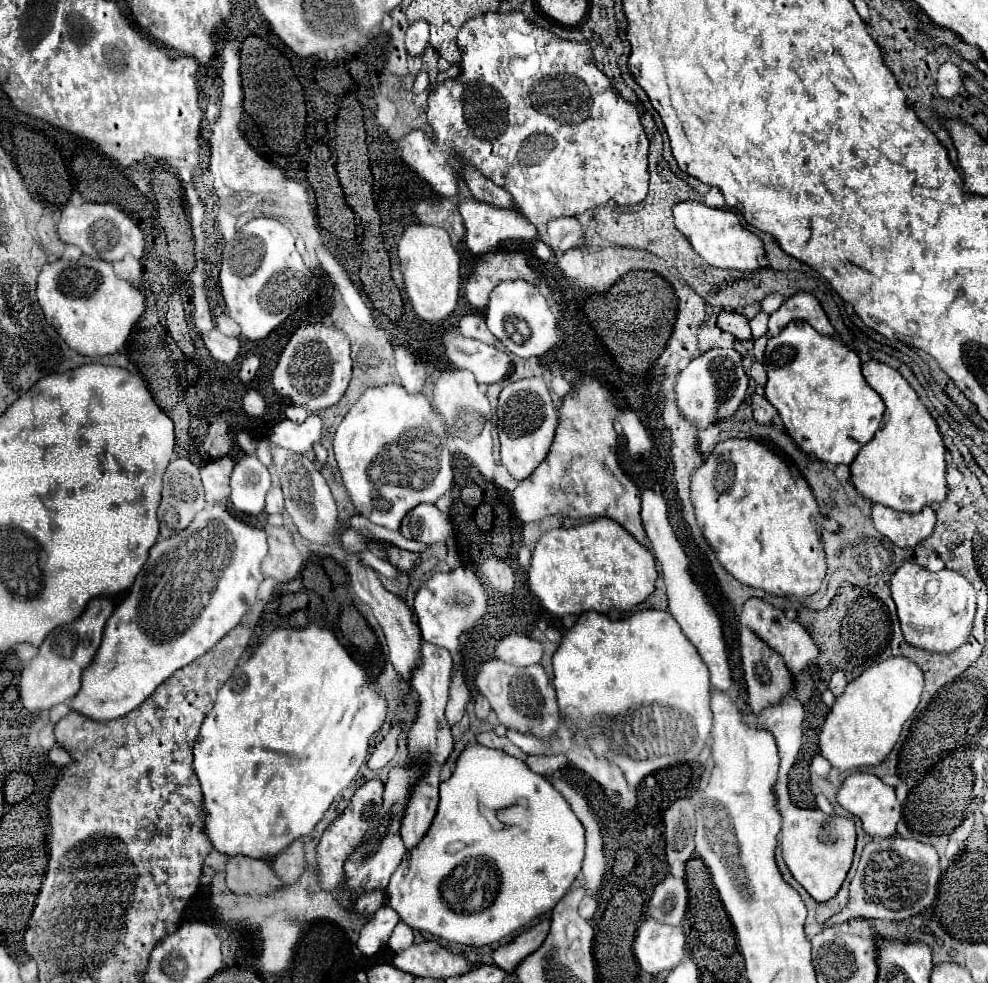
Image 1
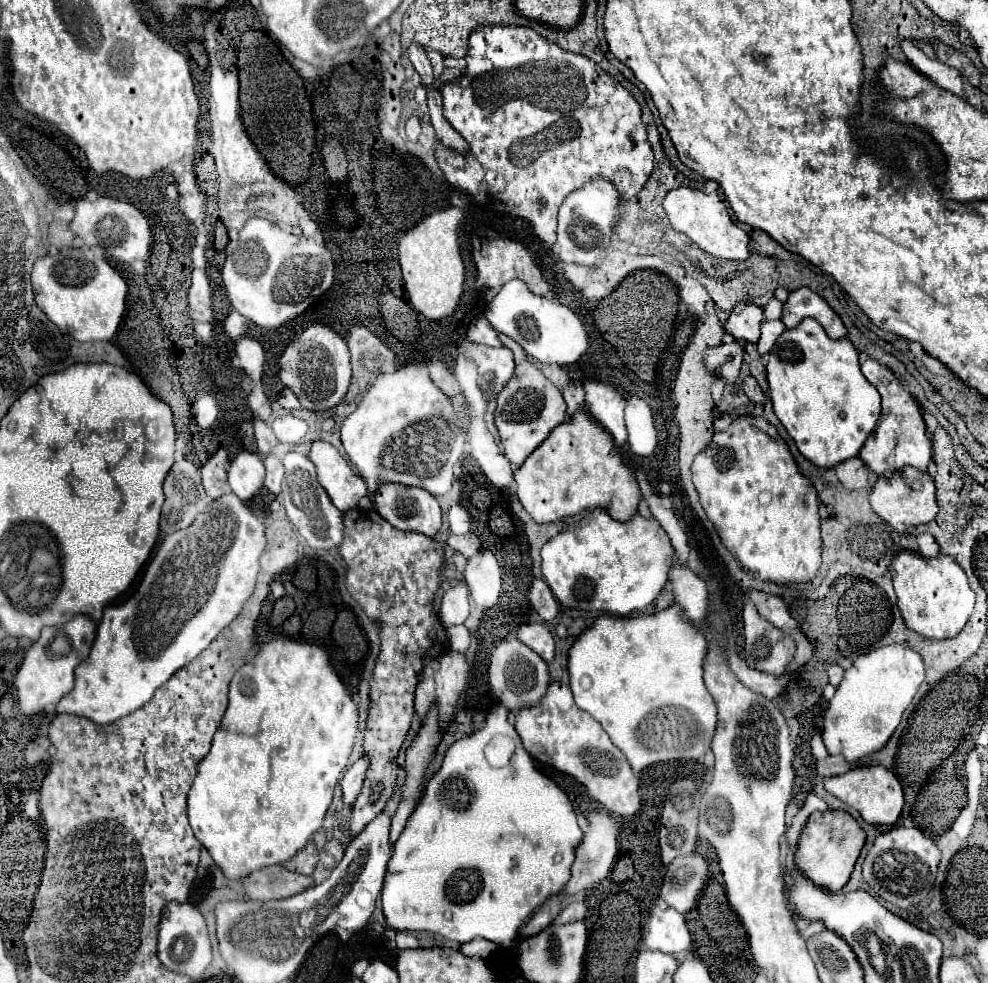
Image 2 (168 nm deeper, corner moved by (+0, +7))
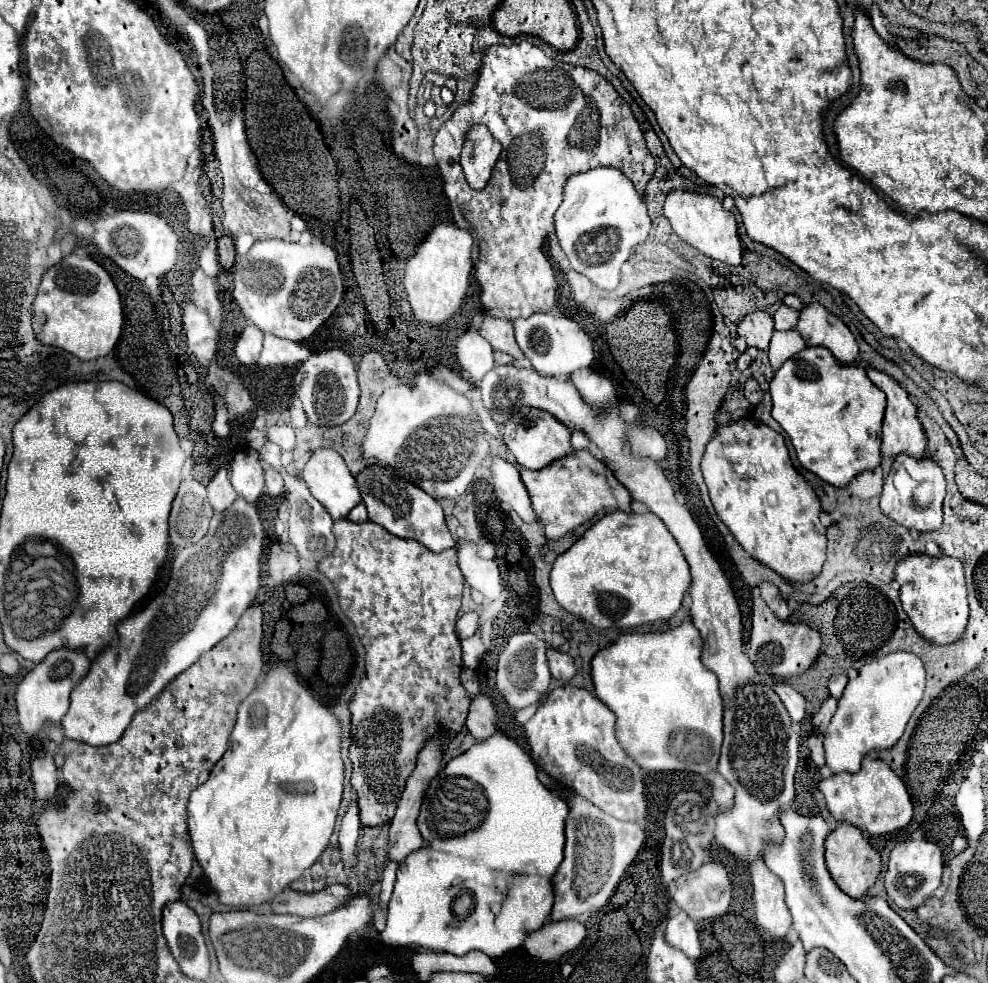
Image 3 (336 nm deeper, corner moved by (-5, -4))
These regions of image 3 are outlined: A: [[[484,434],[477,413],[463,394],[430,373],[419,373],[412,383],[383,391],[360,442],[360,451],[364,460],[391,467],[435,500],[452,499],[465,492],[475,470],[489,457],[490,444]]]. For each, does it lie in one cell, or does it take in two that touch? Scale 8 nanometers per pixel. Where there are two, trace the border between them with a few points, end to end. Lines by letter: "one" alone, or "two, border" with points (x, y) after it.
A: one

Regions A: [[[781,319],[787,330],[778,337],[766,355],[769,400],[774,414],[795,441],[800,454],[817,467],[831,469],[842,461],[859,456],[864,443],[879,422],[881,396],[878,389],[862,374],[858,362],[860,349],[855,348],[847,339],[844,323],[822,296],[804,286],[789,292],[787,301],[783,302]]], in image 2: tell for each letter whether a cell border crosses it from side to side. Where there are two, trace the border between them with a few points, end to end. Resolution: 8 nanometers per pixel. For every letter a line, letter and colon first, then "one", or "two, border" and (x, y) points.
A: two, border (787, 329), (794, 328), (804, 318), (811, 317), (831, 338), (845, 336)

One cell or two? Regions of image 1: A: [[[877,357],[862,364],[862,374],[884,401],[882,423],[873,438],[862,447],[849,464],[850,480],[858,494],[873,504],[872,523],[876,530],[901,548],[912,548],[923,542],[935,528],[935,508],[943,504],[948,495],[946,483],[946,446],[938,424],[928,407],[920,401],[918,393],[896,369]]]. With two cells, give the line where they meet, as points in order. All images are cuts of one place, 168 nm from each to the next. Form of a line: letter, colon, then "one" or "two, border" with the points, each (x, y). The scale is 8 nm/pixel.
A: two, border (873, 504), (879, 503), (907, 513), (915, 513), (927, 506), (934, 508)

